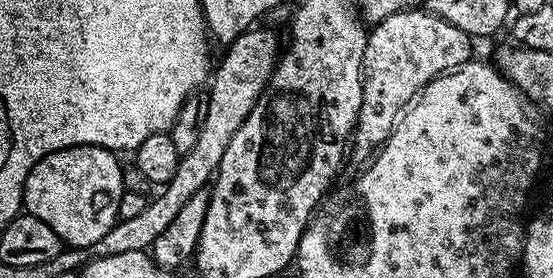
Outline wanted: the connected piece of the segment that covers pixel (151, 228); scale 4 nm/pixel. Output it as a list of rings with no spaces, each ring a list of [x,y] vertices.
[[[249,28],[227,43],[220,67],[217,70],[215,67],[206,90],[208,107],[202,133],[191,146],[190,152],[181,154],[180,163],[172,179],[157,193],[160,195],[156,199],[153,197],[148,206],[138,212],[138,216],[120,218],[116,226],[110,228],[110,232],[106,232],[106,236],[102,236],[102,240],[98,240],[98,244],[90,248],[92,258],[118,256],[122,252],[151,251],[154,240],[158,240],[158,236],[162,236],[162,232],[170,228],[174,216],[178,216],[178,211],[186,204],[186,200],[190,200],[194,192],[205,189],[215,179],[222,164],[222,156],[226,156],[226,148],[230,148],[234,132],[238,132],[246,116],[250,116],[254,104],[267,88],[268,78],[274,72],[276,60],[282,53],[282,42],[276,39],[274,31],[256,29]]]

